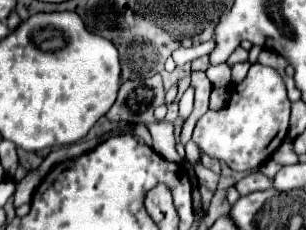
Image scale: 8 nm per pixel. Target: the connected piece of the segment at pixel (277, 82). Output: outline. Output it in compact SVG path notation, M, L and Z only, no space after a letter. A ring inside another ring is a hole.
M252 64L244 82L232 86L228 104L212 112L208 110L194 128L194 142L200 150L216 160L224 160L232 170L246 172L262 166L284 142L288 134L290 100L286 96L286 84L282 76L262 64Z

